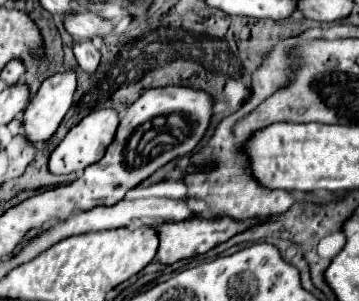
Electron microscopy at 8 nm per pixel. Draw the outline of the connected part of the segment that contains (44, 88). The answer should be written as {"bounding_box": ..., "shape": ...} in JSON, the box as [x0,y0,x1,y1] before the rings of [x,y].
{"bounding_box":[24,70,76,146],"shape":[[[72,70],[58,72],[42,82],[36,96],[30,100],[24,112],[24,138],[38,146],[48,142],[60,126],[64,114],[72,106],[76,90],[76,74]]]}

